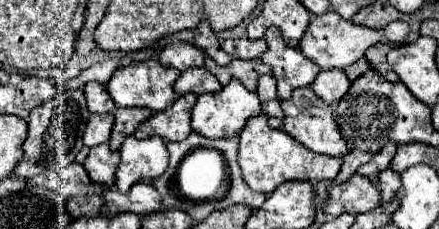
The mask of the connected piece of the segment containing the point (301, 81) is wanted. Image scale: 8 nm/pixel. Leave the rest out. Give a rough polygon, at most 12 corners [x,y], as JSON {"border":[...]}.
{"border":[[280,29],[264,37],[260,59],[272,67],[278,97],[290,99],[308,87],[320,67],[288,47]]}

